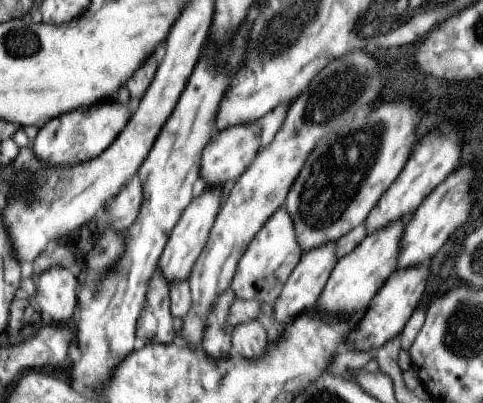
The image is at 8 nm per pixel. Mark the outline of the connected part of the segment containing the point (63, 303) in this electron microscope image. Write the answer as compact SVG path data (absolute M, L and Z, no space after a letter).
M50 268L35 280L35 308L54 321L75 319L78 308L76 278L64 268Z

